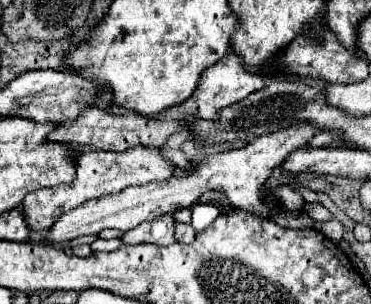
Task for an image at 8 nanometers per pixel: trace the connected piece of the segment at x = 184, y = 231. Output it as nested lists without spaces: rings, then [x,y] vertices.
[[[177,222],[175,238],[177,238],[177,242],[191,244],[191,242],[193,242],[193,238],[195,238],[195,230],[193,230],[193,226],[191,226],[191,224],[181,224],[181,222]]]

